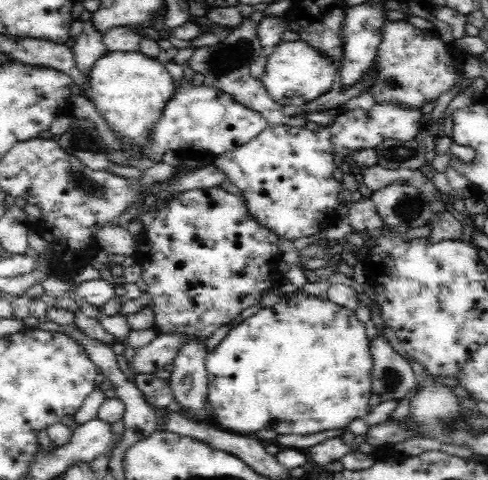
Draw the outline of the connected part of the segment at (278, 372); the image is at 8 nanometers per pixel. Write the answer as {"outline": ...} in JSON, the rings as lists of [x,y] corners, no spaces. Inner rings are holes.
{"outline":[[[303,292],[284,296],[278,304],[272,308],[262,308],[260,312],[250,316],[250,318],[236,324],[233,329],[222,339],[218,346],[207,352],[204,359],[207,377],[209,378],[207,387],[207,402],[211,408],[211,416],[216,426],[222,430],[232,433],[253,435],[256,430],[272,430],[277,435],[298,435],[308,436],[324,430],[346,430],[348,424],[355,418],[366,419],[365,411],[369,405],[368,400],[373,392],[368,388],[368,381],[373,376],[374,358],[370,353],[370,338],[366,333],[365,323],[361,322],[355,310],[339,306],[330,300],[319,300],[317,297],[310,297]]]}

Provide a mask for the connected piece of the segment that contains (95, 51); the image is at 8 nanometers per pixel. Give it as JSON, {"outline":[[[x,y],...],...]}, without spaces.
{"outline":[[[90,18],[83,24],[82,34],[73,41],[74,45],[71,46],[71,49],[76,66],[87,76],[94,61],[108,51],[103,34],[94,27],[92,18]]]}

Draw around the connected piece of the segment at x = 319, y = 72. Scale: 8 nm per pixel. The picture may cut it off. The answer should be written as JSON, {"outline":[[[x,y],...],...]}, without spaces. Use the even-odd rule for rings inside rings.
{"outline":[[[304,40],[282,42],[271,50],[266,70],[262,74],[262,84],[274,101],[282,106],[304,106],[322,94],[330,92],[334,80],[339,76],[339,66],[332,63],[322,50]]]}

